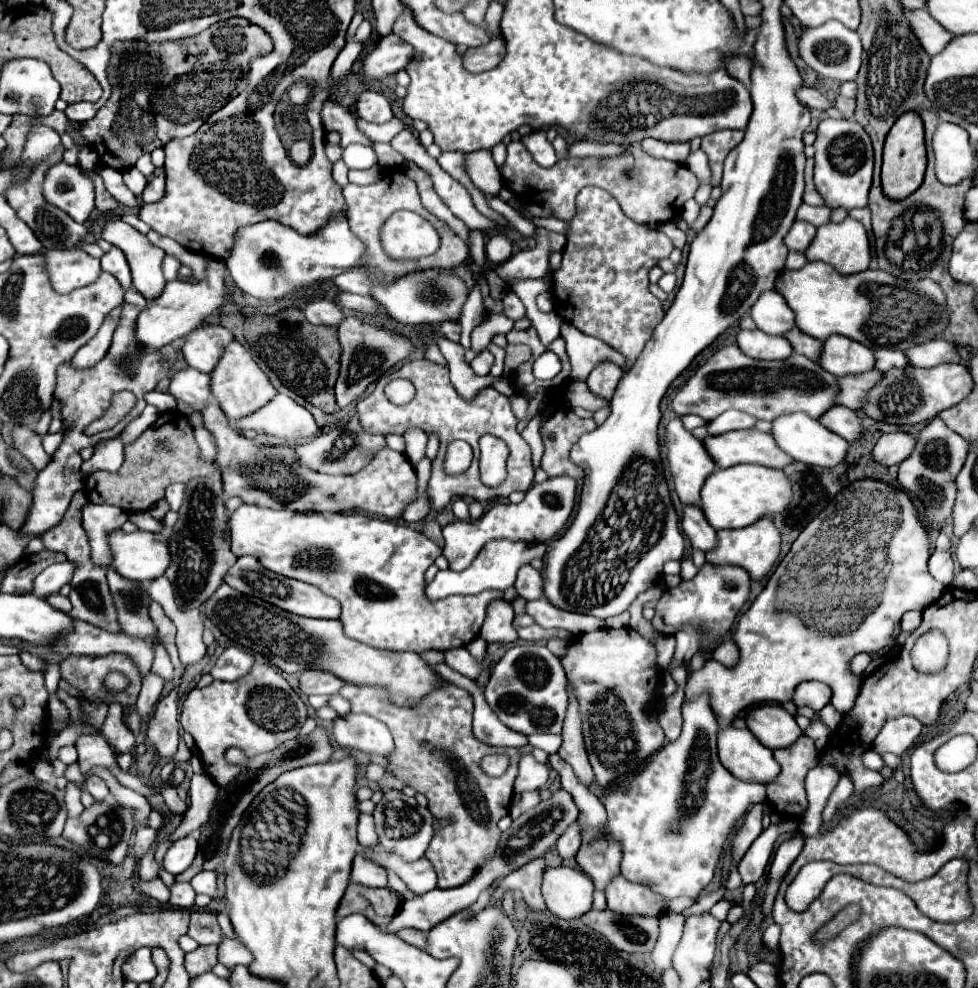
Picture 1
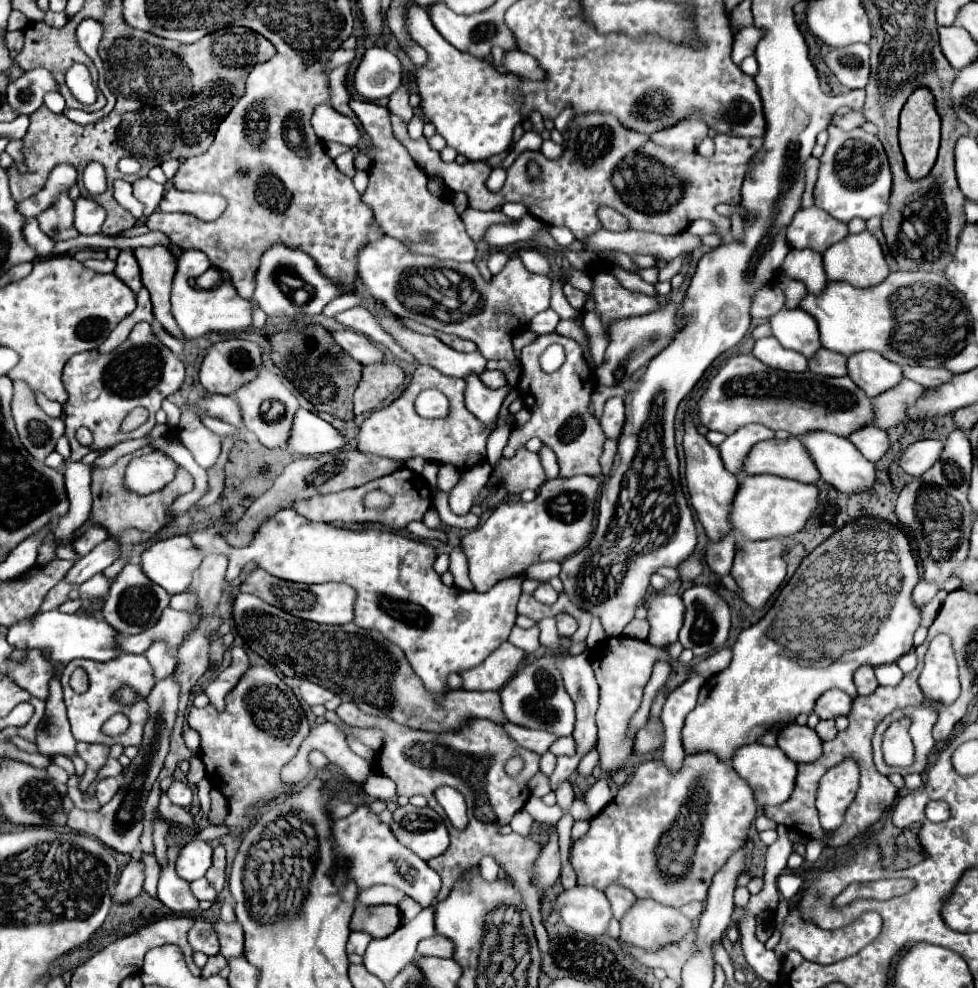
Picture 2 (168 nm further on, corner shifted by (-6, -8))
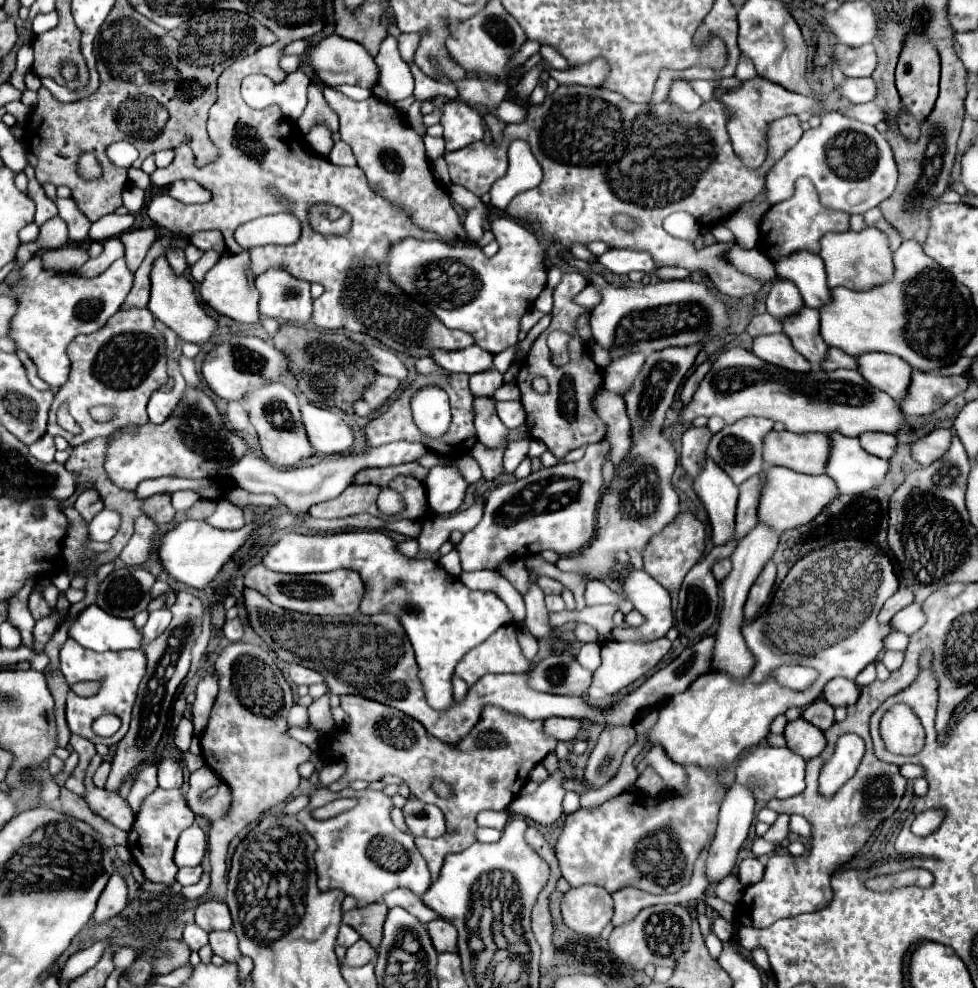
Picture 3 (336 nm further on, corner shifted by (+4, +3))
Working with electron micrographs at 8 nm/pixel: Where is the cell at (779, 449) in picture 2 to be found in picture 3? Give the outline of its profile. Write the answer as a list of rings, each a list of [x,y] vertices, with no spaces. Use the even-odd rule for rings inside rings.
[[[772,430],[764,436],[764,462],[796,470],[800,474],[824,474],[830,440],[824,434],[792,434]]]

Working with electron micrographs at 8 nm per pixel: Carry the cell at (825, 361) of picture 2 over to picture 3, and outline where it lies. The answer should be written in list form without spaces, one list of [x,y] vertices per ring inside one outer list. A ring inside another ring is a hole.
[[[828,348],[828,356],[822,364],[824,370],[838,370],[838,368],[856,368],[856,358],[848,356],[840,348]]]

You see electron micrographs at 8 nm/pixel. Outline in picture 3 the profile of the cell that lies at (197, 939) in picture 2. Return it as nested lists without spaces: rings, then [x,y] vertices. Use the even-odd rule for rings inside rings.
[[[188,924],[184,928],[184,942],[190,946],[190,950],[200,950],[208,944],[208,934],[202,928],[198,928],[198,924]]]

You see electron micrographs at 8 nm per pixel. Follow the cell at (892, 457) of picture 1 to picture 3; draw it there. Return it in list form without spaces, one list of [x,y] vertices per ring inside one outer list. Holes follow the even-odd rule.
[[[942,428],[932,430],[924,438],[918,438],[916,442],[912,442],[912,458],[922,466],[932,464],[948,450],[950,438],[952,438],[950,430],[942,430]]]

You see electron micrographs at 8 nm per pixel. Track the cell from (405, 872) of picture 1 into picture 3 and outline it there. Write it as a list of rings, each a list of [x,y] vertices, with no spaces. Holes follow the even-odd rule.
[[[318,788],[310,794],[310,804],[296,816],[318,842],[314,860],[320,890],[340,888],[346,894],[354,896],[358,904],[370,904],[378,902],[382,894],[398,886],[410,888],[416,896],[422,896],[430,888],[432,882],[428,866],[424,864],[420,852],[414,846],[414,838],[392,824],[390,806],[390,796],[380,790],[346,788],[340,792],[332,792],[328,788]],[[336,798],[354,798],[358,804],[324,822],[312,818],[312,810],[318,808],[318,804],[328,804]]]

